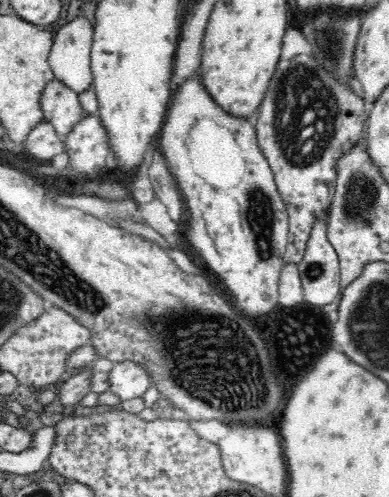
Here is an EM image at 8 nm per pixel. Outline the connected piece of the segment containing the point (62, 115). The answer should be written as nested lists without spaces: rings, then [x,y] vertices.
[[[57,79],[46,84],[40,97],[41,109],[44,120],[54,127],[56,134],[67,136],[86,116],[80,107],[78,95],[76,91],[72,91]]]

